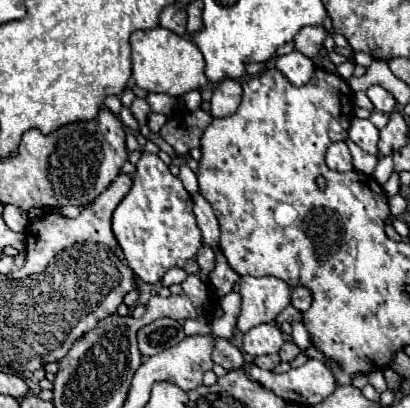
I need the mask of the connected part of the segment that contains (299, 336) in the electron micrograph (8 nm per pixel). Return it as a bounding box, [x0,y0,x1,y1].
[291,322,311,350]

